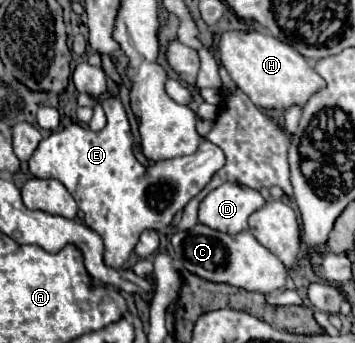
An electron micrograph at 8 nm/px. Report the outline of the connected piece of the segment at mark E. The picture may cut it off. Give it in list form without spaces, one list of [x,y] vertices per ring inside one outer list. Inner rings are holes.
[[[110,97],[110,99],[102,101],[102,107],[104,107],[104,113],[108,117],[108,123],[102,131],[94,133],[88,127],[82,127],[78,123],[70,123],[68,127],[52,133],[50,137],[40,141],[38,149],[34,151],[34,155],[28,161],[28,169],[34,177],[58,179],[70,191],[70,195],[78,203],[78,209],[84,213],[84,223],[104,239],[104,247],[106,247],[104,261],[110,267],[120,269],[124,265],[124,261],[128,259],[128,255],[134,251],[134,245],[138,243],[138,237],[144,229],[156,229],[158,231],[158,229],[170,225],[174,215],[194,195],[198,195],[208,185],[212,175],[224,165],[224,153],[214,143],[208,143],[204,139],[204,143],[198,147],[198,151],[194,155],[166,159],[166,161],[150,163],[146,167],[146,165],[138,163],[138,159],[134,157],[130,124],[120,99]]]

